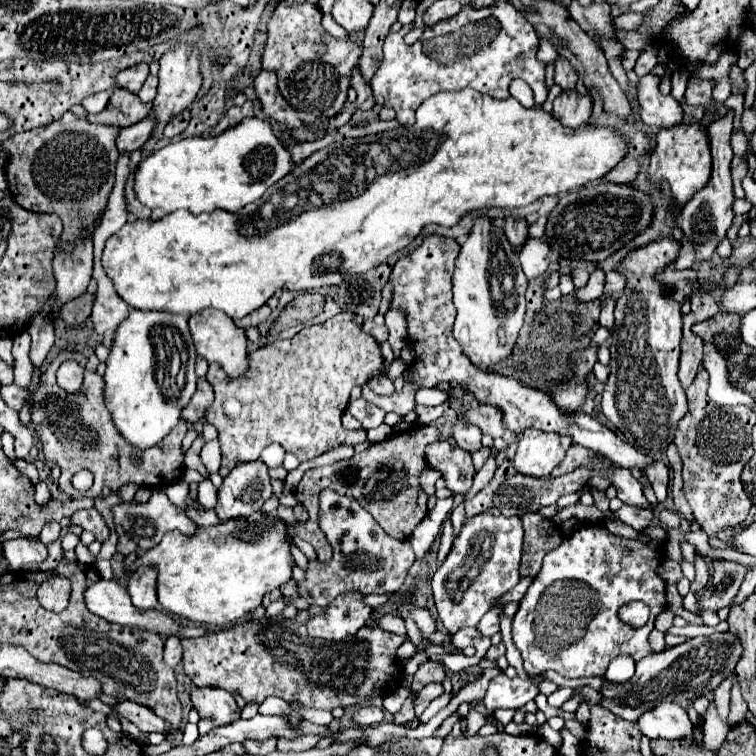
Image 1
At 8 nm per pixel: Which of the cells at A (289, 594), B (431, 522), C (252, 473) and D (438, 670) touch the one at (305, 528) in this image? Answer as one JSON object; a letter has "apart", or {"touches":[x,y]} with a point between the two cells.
{"A":"apart","B":{"touches":[417,525]},"C":"apart","D":"apart"}

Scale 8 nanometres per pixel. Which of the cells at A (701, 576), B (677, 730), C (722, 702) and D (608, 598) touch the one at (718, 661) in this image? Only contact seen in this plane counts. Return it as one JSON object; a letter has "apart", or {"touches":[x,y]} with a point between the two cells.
{"A":"apart","B":{"touches":[659,704]},"C":{"touches":[719,684]},"D":{"touches":[644,657]}}

